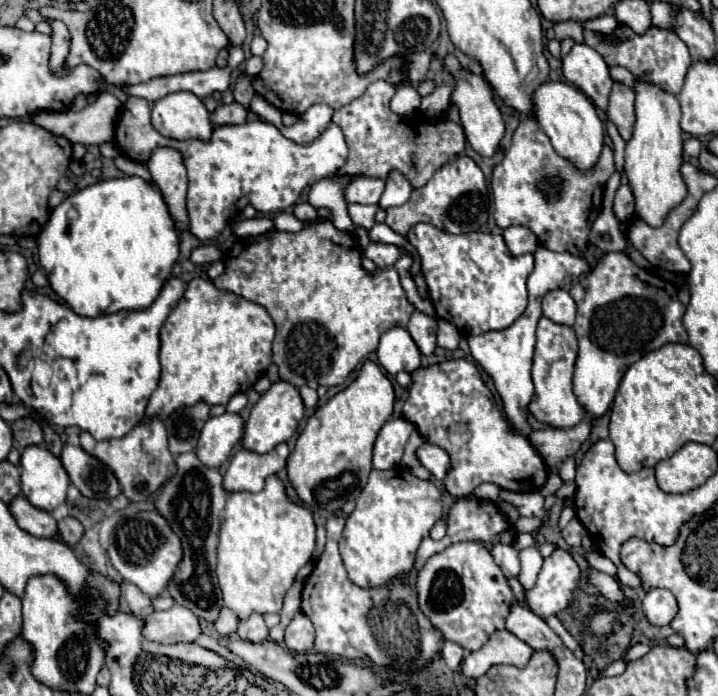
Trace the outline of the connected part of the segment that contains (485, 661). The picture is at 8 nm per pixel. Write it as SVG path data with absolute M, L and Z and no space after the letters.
M495 630L489 640L477 650L471 652L463 664L461 672L467 678L483 676L493 664L511 664L511 666L525 666L533 656L533 648L519 640L509 630Z

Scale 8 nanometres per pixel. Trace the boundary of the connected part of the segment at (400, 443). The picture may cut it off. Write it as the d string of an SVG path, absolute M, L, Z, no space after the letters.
M393 418L381 428L373 446L373 468L391 470L397 468L403 456L403 448L415 426L407 418Z

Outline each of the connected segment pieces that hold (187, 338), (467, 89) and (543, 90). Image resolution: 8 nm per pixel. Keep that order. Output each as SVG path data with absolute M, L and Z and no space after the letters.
M195 278L189 282L187 292L179 304L171 310L169 318L161 328L161 380L157 390L151 394L145 418L159 416L165 418L181 406L193 406L197 402L207 404L227 404L237 392L247 392L265 374L273 362L271 344L275 338L275 324L267 310L255 302L249 302L233 292L217 290L211 280Z
M447 56L445 60L445 66L447 70L455 76L455 92L453 92L453 104L459 106L459 114L461 114L461 126L465 130L465 136L467 136L467 142L471 144L471 148L479 154L479 156L493 156L499 148L499 140L503 138L505 134L505 122L503 122L503 116L493 100L493 90L489 86L489 82L481 76L475 76L467 70L463 70L457 62L455 56Z
M547 80L533 92L533 108L539 126L549 136L555 152L571 160L577 168L591 170L603 148L603 124L589 98L567 82Z

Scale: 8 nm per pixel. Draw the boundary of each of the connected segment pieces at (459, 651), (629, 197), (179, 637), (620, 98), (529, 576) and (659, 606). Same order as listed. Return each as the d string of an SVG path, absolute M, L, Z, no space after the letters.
M447 640L447 642L443 642L441 656L443 656L443 660L447 662L447 666L449 666L451 670L457 670L459 664L461 664L461 660L463 660L463 648L461 648L459 644Z
M629 184L619 186L619 190L615 194L613 212L621 222L627 222L635 214L635 198L633 198L633 192L631 192Z
M171 606L165 612L151 612L143 618L145 638L161 644L193 642L199 634L199 618L185 606Z
M613 82L611 94L609 94L609 106L607 106L605 114L617 126L623 140L631 138L631 130L633 130L633 122L635 122L633 102L635 102L633 90L621 82Z
M525 548L519 552L519 560L521 560L521 572L519 572L519 582L523 588L533 588L537 574L541 570L543 558L539 554L537 548Z
M653 588L643 598L643 612L653 626L667 626L677 614L677 600L665 588Z

